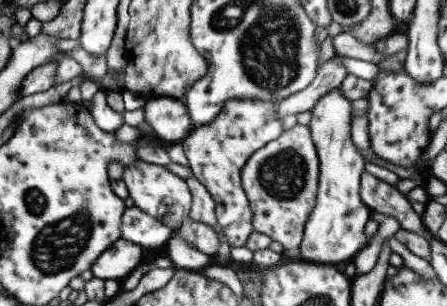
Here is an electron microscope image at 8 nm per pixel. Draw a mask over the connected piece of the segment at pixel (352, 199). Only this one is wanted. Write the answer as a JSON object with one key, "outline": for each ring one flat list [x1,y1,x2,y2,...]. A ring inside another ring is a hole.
{"outline":[[339,87,324,93,310,109,307,125,318,158,315,203,304,223,296,261,341,266,354,257,369,241,364,225,370,220,370,209,360,201,359,177,365,160,354,149,350,139,352,105,342,97]]}

